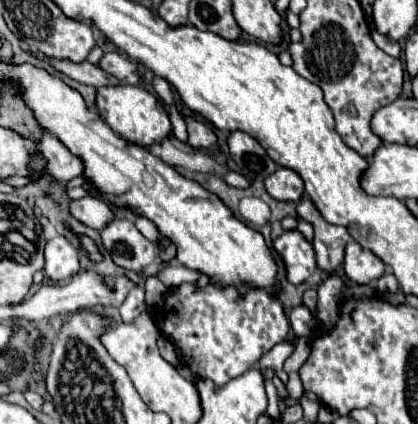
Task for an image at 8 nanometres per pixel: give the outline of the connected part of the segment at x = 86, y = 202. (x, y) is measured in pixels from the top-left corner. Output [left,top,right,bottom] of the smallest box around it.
[71,195,115,231]

